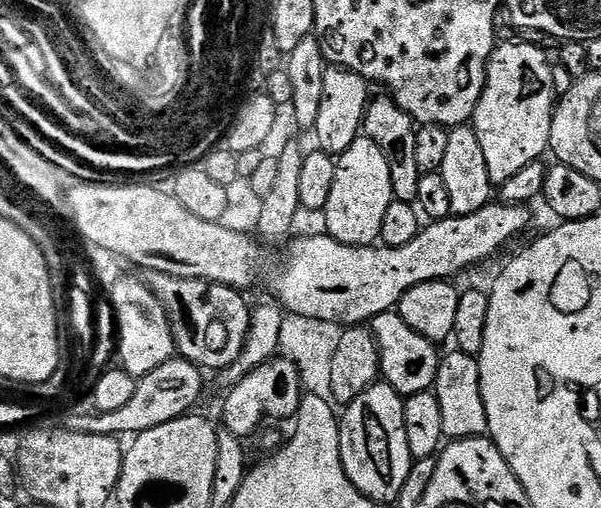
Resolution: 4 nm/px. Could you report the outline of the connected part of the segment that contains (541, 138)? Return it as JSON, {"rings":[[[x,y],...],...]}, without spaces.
{"rings":[[[507,41],[496,44],[491,58],[487,60],[487,78],[481,99],[477,103],[470,124],[477,135],[477,143],[481,143],[481,152],[485,155],[485,167],[489,171],[492,186],[504,185],[521,167],[529,167],[529,163],[540,160],[548,152],[551,144],[551,121],[547,117],[547,101],[556,99],[551,74],[552,62],[547,61],[547,53],[530,45],[527,41]]]}

